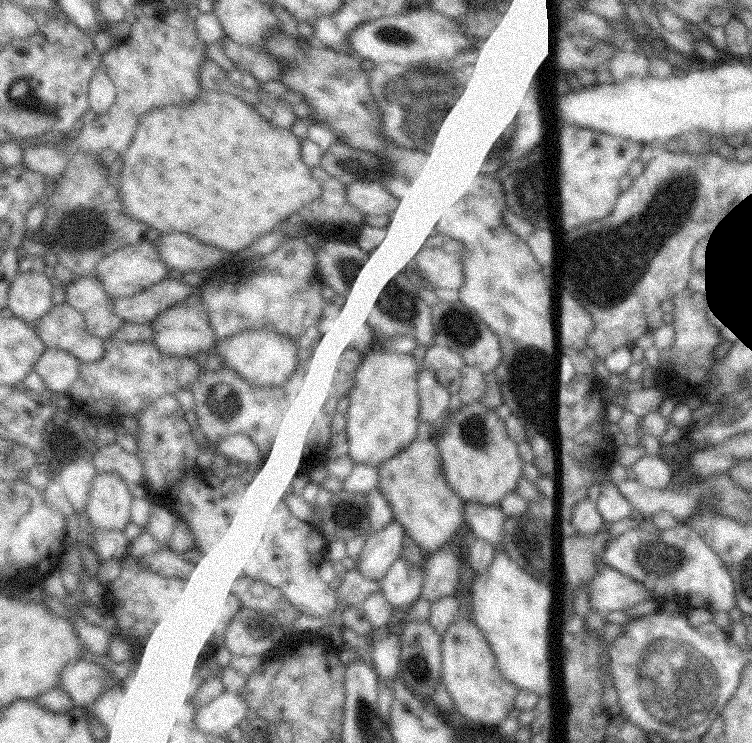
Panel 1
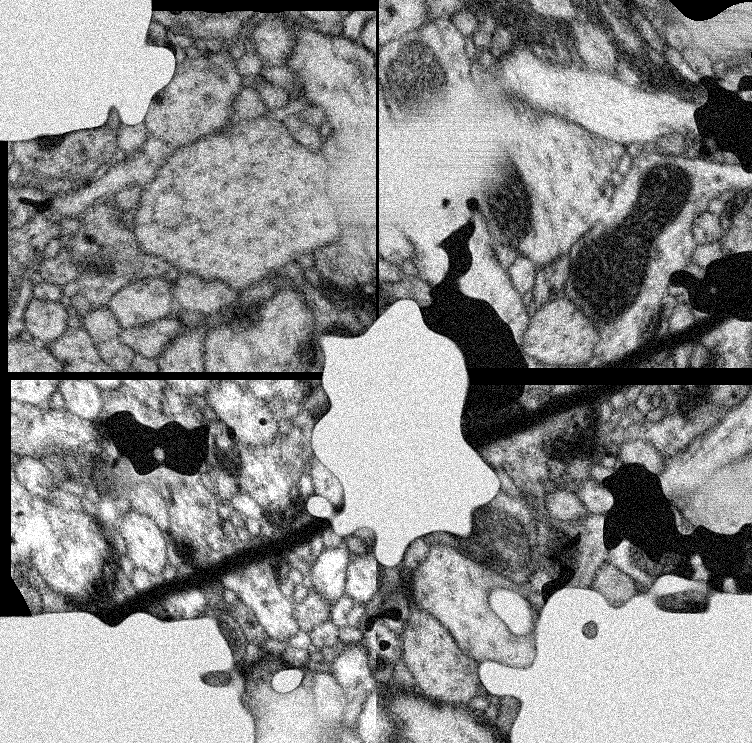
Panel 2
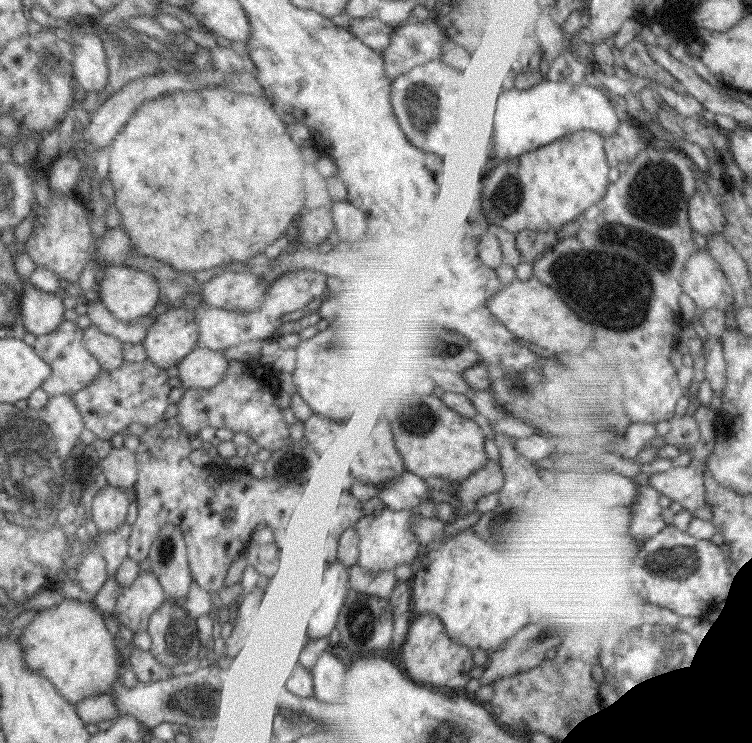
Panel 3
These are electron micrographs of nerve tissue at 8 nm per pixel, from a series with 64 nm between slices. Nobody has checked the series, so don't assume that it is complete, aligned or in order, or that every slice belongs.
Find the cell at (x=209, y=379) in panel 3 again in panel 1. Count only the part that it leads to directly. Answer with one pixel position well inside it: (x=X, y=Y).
(x=263, y=359)

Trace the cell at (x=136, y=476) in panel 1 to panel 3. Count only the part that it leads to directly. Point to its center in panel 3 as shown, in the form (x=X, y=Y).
(x=119, y=465)

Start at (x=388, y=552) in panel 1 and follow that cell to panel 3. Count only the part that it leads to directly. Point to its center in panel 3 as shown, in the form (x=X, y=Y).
(x=322, y=609)

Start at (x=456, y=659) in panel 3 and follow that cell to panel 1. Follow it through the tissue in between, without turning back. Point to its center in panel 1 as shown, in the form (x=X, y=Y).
(x=468, y=674)

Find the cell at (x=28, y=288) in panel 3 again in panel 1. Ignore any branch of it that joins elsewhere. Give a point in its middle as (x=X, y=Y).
(x=30, y=297)

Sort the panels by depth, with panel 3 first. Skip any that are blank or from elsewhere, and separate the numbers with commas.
3, 2, 1

